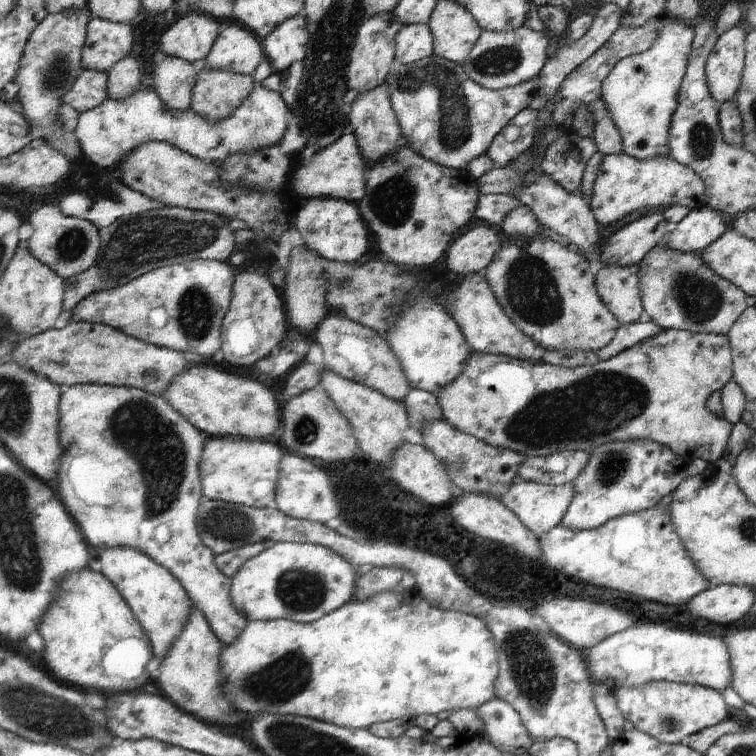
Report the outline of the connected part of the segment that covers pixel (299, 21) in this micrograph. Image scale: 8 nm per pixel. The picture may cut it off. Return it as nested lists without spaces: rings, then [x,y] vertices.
[[[303,15],[288,18],[286,22],[275,26],[274,30],[261,40],[265,60],[269,61],[276,73],[288,70],[294,62],[304,62],[309,40],[310,35],[306,30],[306,19]]]

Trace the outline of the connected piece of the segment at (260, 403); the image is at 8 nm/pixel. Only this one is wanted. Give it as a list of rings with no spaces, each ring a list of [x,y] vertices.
[[[206,363],[186,368],[184,374],[178,374],[170,382],[162,396],[192,426],[211,437],[270,438],[280,428],[282,408],[278,407],[270,387],[252,377],[244,378]]]

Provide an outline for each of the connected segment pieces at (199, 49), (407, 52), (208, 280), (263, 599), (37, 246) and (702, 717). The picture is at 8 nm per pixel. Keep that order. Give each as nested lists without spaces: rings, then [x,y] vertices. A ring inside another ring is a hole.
[[[198,11],[190,12],[177,18],[162,34],[159,49],[170,58],[179,58],[199,66],[210,52],[223,25],[212,16]]]
[[[401,25],[395,36],[395,59],[401,65],[432,56],[433,52],[433,36],[428,25]]]
[[[196,259],[182,264],[168,265],[158,270],[152,269],[142,276],[135,278],[128,284],[90,294],[88,298],[83,298],[82,302],[74,308],[73,316],[78,320],[89,323],[100,323],[121,330],[146,344],[169,348],[176,352],[191,352],[201,355],[206,360],[211,360],[212,356],[221,348],[220,330],[222,330],[222,319],[230,306],[233,293],[234,272],[230,268],[229,261],[222,262],[214,259]],[[162,306],[168,314],[167,324],[162,328],[152,327],[148,323],[148,312]]]
[[[292,541],[276,542],[272,548],[250,558],[231,578],[230,598],[239,614],[244,614],[248,621],[288,619],[306,624],[352,601],[357,575],[357,569],[328,547]]]
[[[43,204],[30,216],[34,233],[28,239],[28,249],[40,262],[66,280],[94,266],[100,250],[101,238],[98,228],[89,220],[65,216],[54,204]]]
[[[654,681],[644,686],[622,687],[616,690],[620,712],[634,728],[657,738],[662,744],[678,744],[698,731],[716,726],[728,718],[728,704],[717,690],[672,681]]]

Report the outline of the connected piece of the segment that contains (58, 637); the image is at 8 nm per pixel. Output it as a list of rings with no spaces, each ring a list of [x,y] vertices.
[[[88,565],[86,568],[78,570],[78,572],[66,574],[60,580],[60,588],[58,588],[58,592],[54,596],[54,602],[50,604],[46,614],[42,614],[42,622],[38,624],[36,632],[44,640],[45,648],[42,654],[46,656],[48,664],[50,664],[49,673],[61,682],[71,686],[78,686],[83,692],[88,690],[88,686],[90,686],[90,690],[98,690],[99,693],[105,695],[130,692],[137,689],[141,690],[140,684],[145,683],[143,679],[126,682],[126,680],[118,676],[108,676],[101,667],[101,659],[115,641],[128,640],[128,638],[140,640],[140,642],[144,642],[150,648],[150,652],[152,652],[152,646],[150,640],[144,634],[138,619],[134,616],[134,613],[130,610],[130,607],[126,604],[118,590],[116,590],[116,587],[104,574],[90,569]]]

